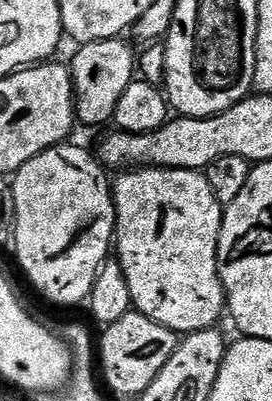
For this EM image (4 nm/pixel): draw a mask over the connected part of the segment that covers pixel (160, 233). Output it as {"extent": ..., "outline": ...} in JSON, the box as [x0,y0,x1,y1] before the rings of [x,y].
{"extent":[112,168,227,336],"outline":[[[135,168],[119,173],[112,182],[116,219],[116,261],[122,265],[133,309],[156,320],[179,336],[219,325],[227,309],[226,290],[218,275],[218,237],[224,207],[212,196],[205,173],[197,170]]]}

